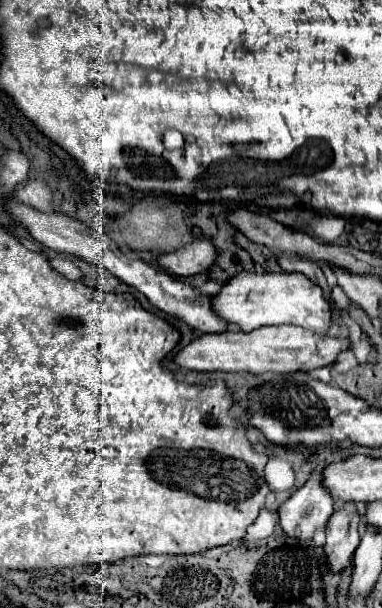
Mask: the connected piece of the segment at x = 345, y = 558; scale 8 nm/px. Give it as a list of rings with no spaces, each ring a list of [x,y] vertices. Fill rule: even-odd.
[[[354,503],[334,511],[326,525],[326,567],[330,573],[342,573],[350,567],[352,555],[360,543],[360,515]]]

